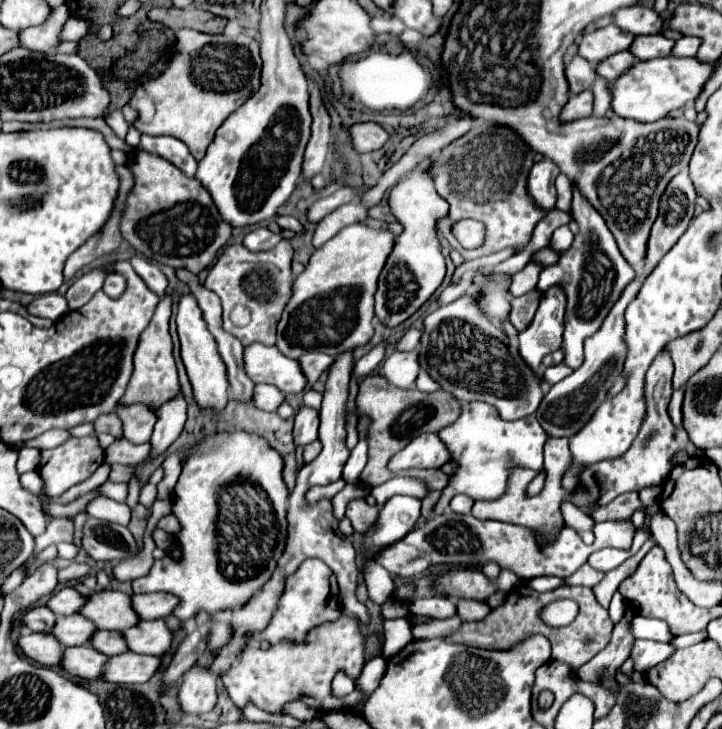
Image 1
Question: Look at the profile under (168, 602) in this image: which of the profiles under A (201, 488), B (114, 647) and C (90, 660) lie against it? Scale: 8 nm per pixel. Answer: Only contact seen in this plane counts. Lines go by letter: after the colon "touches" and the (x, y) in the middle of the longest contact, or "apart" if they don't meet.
A: touches (164, 592)
B: apart
C: apart

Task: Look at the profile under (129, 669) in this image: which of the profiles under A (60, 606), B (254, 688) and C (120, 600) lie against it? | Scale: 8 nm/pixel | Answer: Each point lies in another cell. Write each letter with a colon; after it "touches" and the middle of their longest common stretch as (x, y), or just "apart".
A: apart
B: apart
C: apart

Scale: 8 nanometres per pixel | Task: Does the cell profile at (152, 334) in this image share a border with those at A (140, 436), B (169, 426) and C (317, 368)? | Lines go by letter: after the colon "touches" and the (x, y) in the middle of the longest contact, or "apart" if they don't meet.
A: touches (138, 401)
B: touches (168, 400)
C: apart

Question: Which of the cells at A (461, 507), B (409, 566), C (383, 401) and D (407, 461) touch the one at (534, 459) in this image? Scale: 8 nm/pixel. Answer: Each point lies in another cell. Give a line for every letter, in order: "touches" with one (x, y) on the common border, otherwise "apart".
A: touches (457, 494)
B: touches (438, 515)
C: touches (454, 421)
D: touches (444, 444)

